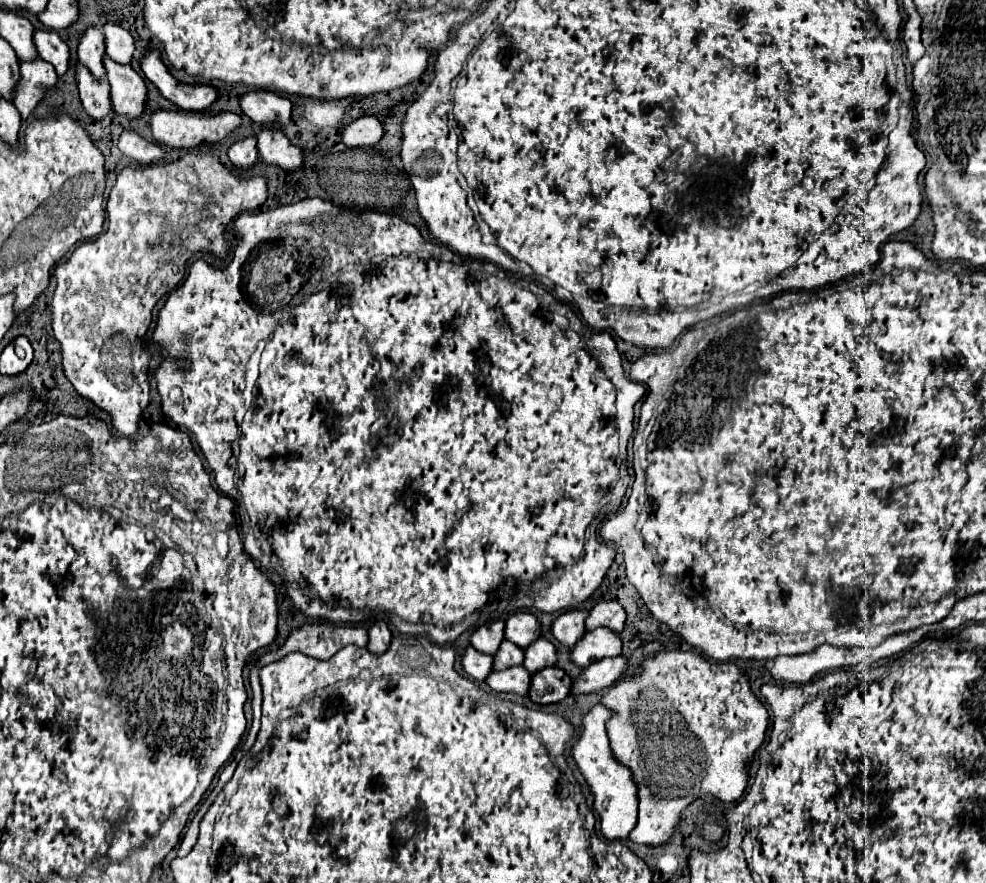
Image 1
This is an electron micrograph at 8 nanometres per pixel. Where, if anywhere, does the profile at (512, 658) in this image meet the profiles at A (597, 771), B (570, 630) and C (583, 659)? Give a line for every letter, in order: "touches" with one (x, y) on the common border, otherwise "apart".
A: apart
B: apart
C: apart

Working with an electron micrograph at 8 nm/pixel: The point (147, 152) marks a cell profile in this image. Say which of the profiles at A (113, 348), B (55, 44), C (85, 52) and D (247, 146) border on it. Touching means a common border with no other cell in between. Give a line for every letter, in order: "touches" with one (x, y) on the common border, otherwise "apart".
A: touches (148, 164)
B: apart
C: apart
D: apart

